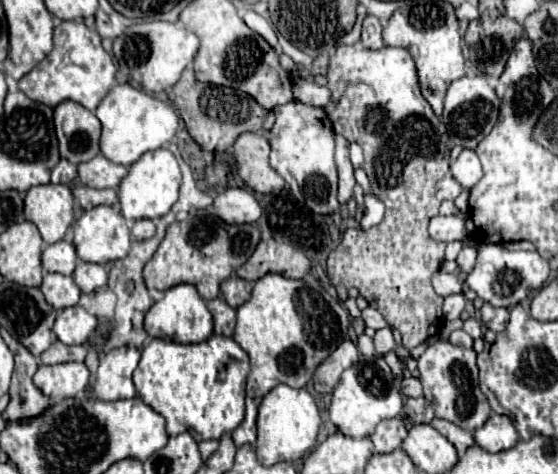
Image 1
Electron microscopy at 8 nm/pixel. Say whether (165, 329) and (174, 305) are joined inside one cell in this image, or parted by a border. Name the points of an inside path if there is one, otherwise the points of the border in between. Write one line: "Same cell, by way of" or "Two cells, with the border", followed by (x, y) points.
Same cell, by way of (170, 317)

